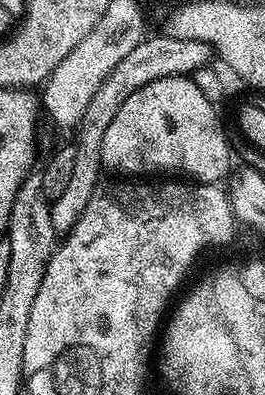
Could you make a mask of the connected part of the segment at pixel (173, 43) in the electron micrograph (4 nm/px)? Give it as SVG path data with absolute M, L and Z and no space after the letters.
M163 34L145 35L144 39L114 66L106 78L106 82L98 88L98 94L90 100L90 106L86 108L86 114L79 122L78 133L80 137L74 140L76 153L74 154L74 171L70 173L70 183L66 186L64 193L51 201L50 204L50 226L54 226L57 237L63 238L76 225L78 218L82 216L82 210L86 210L86 202L98 190L101 183L100 172L102 165L100 155L102 154L102 138L106 138L106 129L110 122L114 122L114 114L142 86L150 82L158 82L158 78L170 78L171 76L192 76L199 68L207 68L213 63L214 53L212 45L206 42L194 42L190 38L170 38Z

